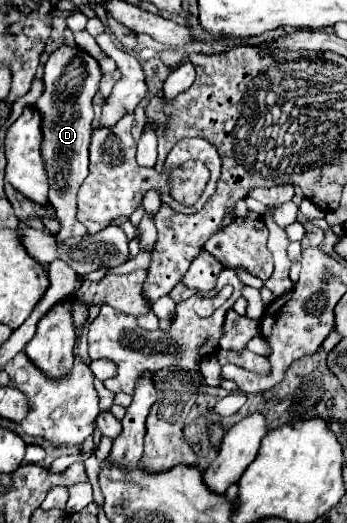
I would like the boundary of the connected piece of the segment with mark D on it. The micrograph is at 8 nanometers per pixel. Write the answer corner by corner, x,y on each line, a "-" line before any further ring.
61,46
57,48
49,62
45,64
45,90
35,102
35,108
43,120
43,162
47,168
47,178
51,184
49,200
51,206
61,220
61,230
57,234
59,240
69,236
85,236
87,228
75,218
77,212
77,190
87,178
87,162
89,162
89,140
91,140
91,122
93,122
93,96
99,90
101,68
95,58
83,52
77,46

